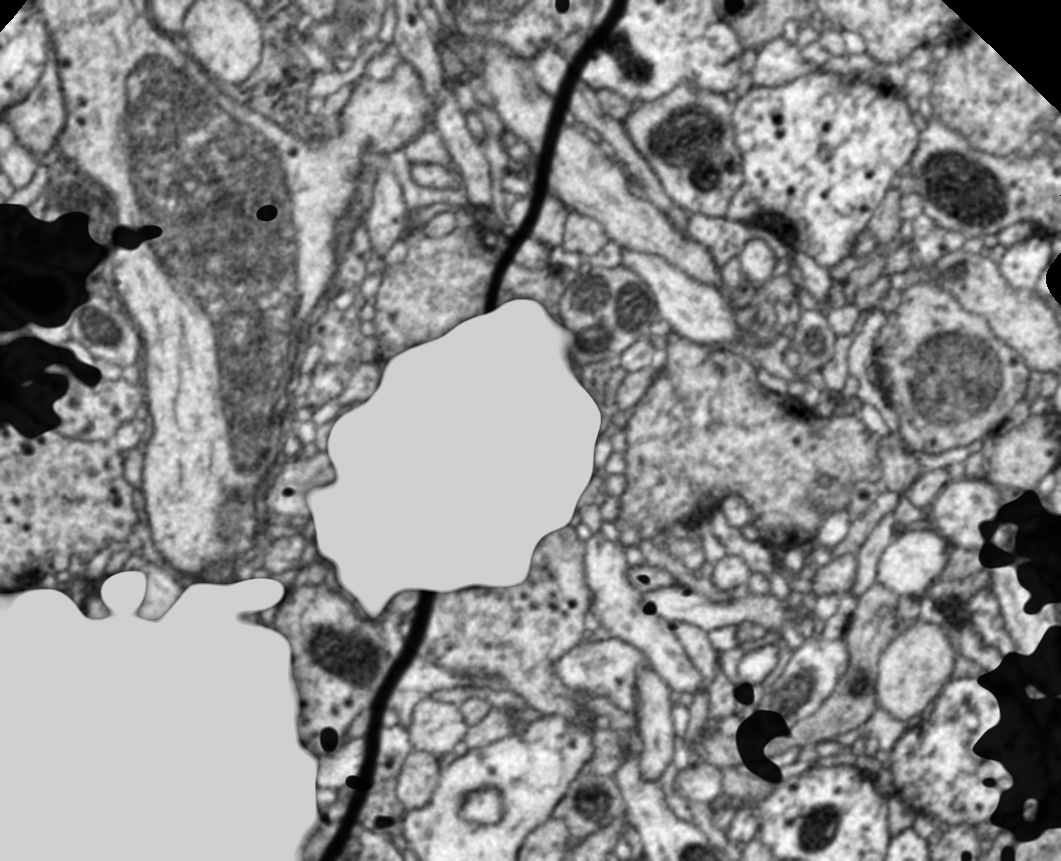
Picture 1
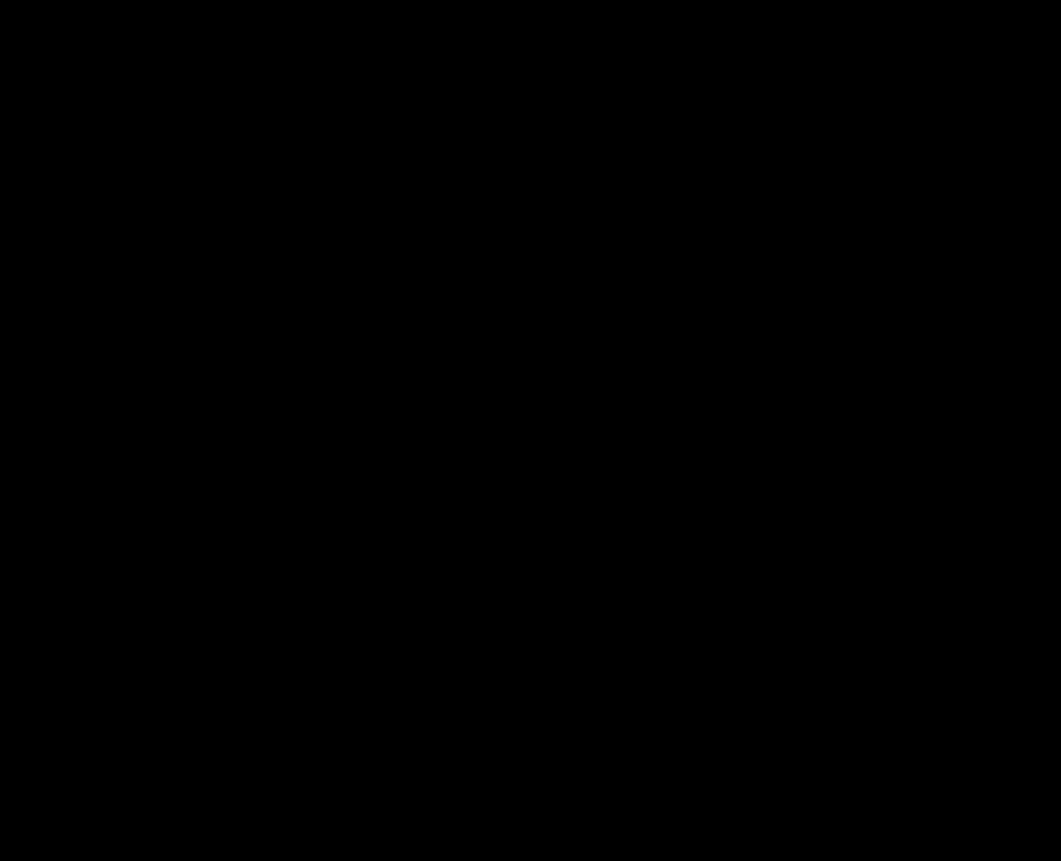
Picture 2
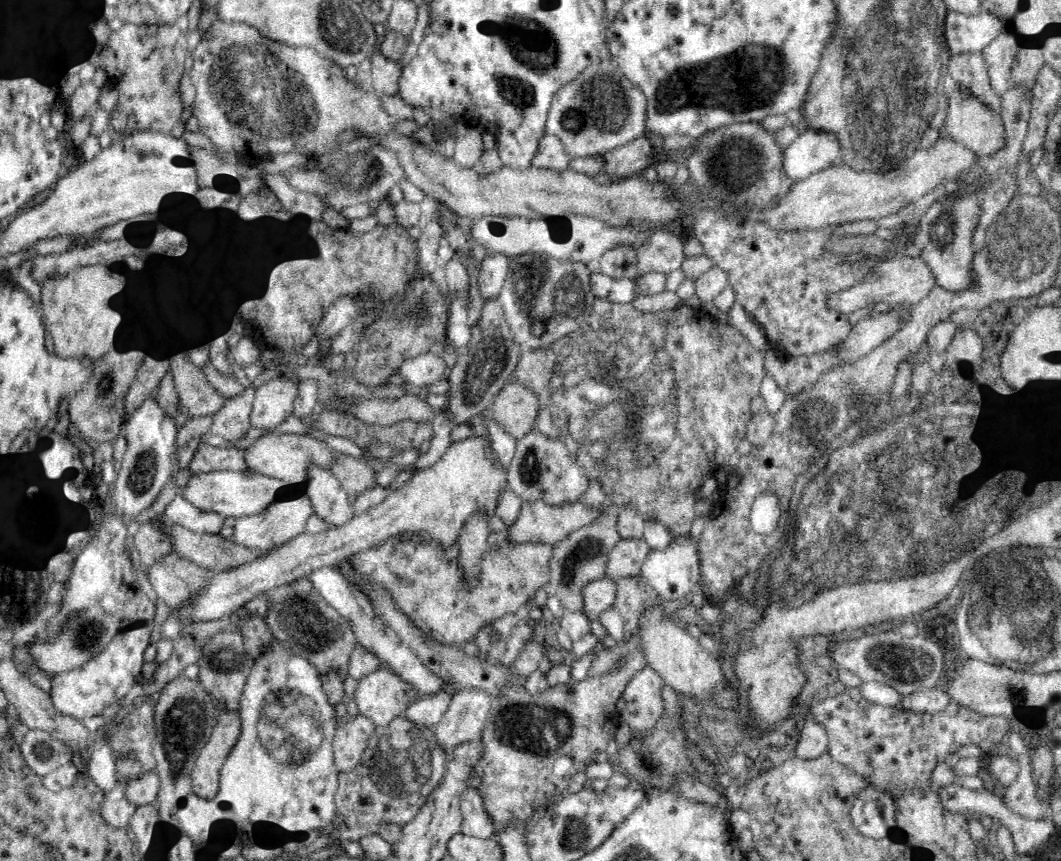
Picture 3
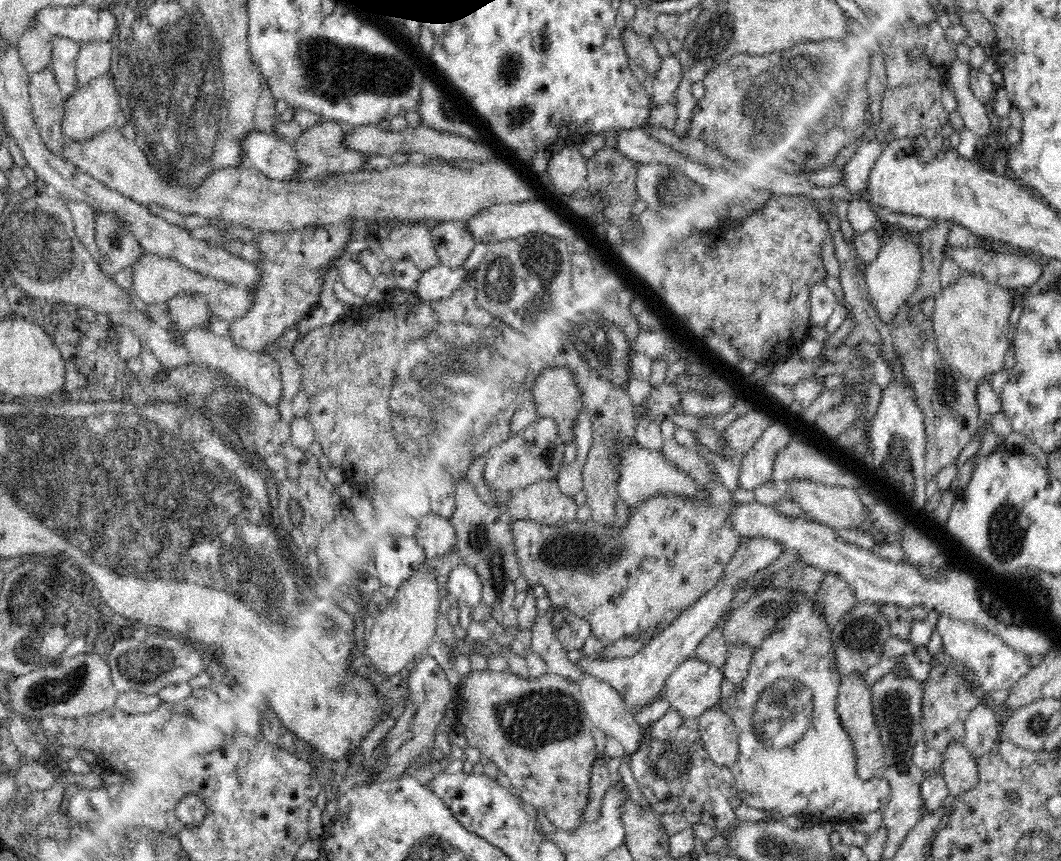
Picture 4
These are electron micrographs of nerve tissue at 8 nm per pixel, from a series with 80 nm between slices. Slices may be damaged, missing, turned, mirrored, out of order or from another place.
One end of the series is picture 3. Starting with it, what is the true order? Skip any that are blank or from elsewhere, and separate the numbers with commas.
3, 4, 1

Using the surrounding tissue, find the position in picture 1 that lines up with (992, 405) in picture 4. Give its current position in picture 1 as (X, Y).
(883, 730)

